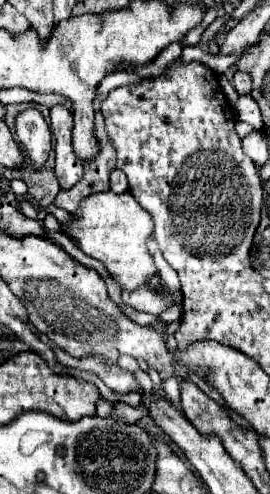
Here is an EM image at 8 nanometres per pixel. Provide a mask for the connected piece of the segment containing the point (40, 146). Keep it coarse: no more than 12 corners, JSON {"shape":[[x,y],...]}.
{"shape":[[28,108],[16,136],[36,168],[52,149],[44,116]]}

